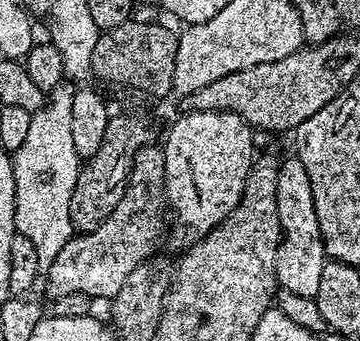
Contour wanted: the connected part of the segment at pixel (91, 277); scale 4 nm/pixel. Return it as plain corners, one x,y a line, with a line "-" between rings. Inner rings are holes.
159,144
142,147
142,151
134,155
132,175
128,188
124,190
124,198
118,207
114,207
106,223
102,223
102,227
94,227
94,231
89,233
73,235
66,247
58,251
54,263
46,267
49,298
82,291
82,295
90,295
93,299
111,299
122,291
122,283
126,283
130,271
145,264
156,249
156,216
160,213
160,205
162,209
165,167
164,150

